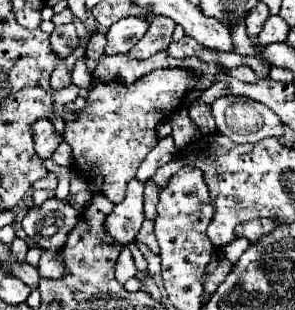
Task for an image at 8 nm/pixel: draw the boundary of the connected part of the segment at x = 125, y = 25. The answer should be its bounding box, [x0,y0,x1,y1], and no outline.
[106,17,148,55]

